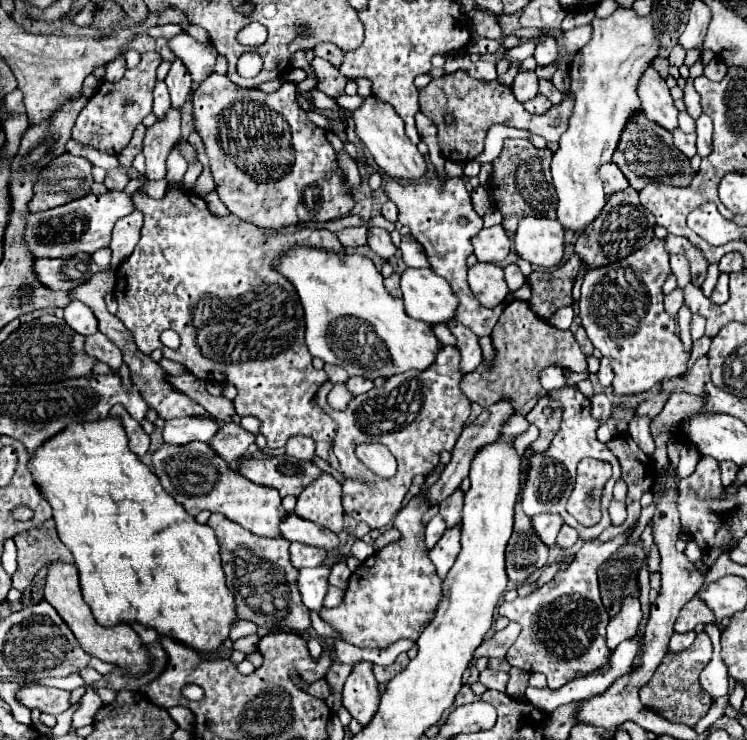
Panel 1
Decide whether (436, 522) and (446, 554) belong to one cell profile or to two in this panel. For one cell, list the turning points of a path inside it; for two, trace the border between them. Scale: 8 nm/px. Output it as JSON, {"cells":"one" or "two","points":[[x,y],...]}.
{"cells":"two","points":[[428,550],[435,547],[448,528]]}

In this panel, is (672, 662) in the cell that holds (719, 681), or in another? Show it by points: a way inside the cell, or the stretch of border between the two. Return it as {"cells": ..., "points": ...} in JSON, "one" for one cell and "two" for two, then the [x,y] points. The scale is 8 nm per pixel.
{"cells":"two","points":[[704,632],[711,638],[713,656],[703,671],[701,671],[700,684],[714,699]]}

